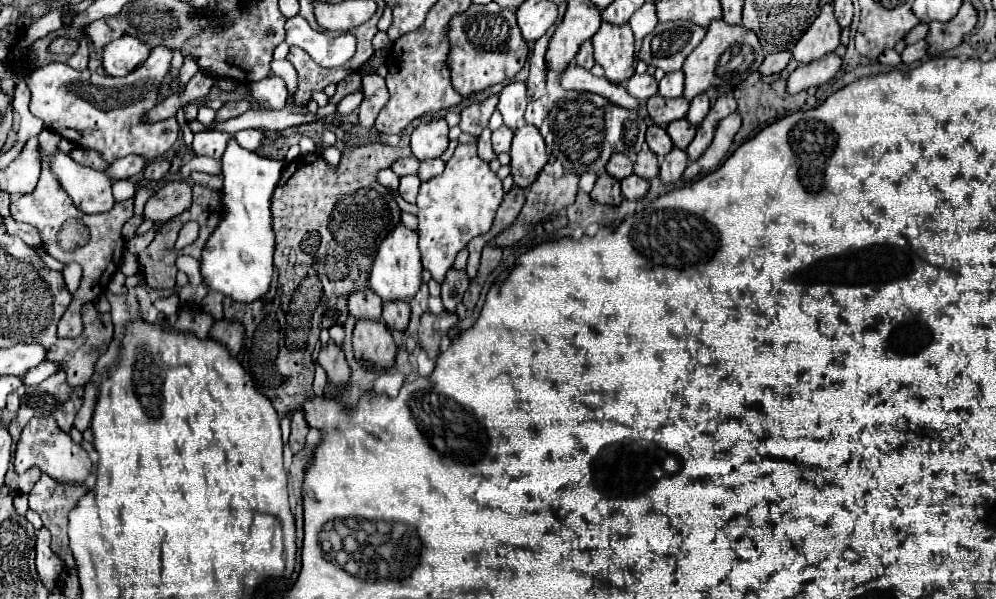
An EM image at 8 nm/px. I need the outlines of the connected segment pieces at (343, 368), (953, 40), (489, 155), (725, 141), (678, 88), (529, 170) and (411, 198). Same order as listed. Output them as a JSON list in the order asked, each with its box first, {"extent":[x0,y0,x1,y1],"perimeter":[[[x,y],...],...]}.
[{"extent":[318,341,350,387],"perimeter":[[[330,341],[328,345],[322,347],[320,355],[318,355],[318,363],[322,365],[322,369],[328,375],[328,381],[334,387],[346,387],[348,379],[350,379],[350,367],[344,359],[344,353],[340,347],[334,345],[334,341]]]},{"extent":[926,1,978,57],"perimeter":[[[966,1],[962,3],[958,15],[946,23],[938,23],[938,21],[932,21],[930,23],[930,31],[926,35],[926,43],[928,43],[928,55],[934,57],[934,55],[940,55],[948,49],[954,49],[962,43],[962,37],[968,35],[974,25],[978,21],[978,15],[976,15],[976,9]]]},{"extent":[478,129,496,163],"perimeter":[[[484,129],[482,135],[478,137],[478,157],[486,163],[490,163],[496,157],[496,153],[492,149],[492,143],[490,143],[490,129]]]},{"extent":[682,113,742,181],"perimeter":[[[732,113],[730,117],[722,119],[718,131],[714,133],[714,141],[710,143],[710,147],[706,149],[706,153],[698,161],[694,161],[694,163],[690,163],[686,167],[682,179],[684,181],[692,181],[698,175],[714,171],[722,163],[722,159],[726,157],[726,153],[728,153],[728,149],[732,145],[732,139],[738,133],[740,125],[742,125],[742,119],[738,117],[738,113]]]},{"extent":[658,71,684,99],"perimeter":[[[674,71],[670,75],[664,75],[658,83],[658,93],[660,97],[664,99],[674,99],[674,97],[680,97],[682,91],[684,91],[684,75],[680,71]]]},{"extent":[510,125,548,189],"perimeter":[[[524,125],[522,129],[518,129],[512,139],[510,157],[512,157],[510,167],[512,167],[514,185],[522,189],[530,187],[536,181],[538,173],[548,163],[544,139],[538,133],[538,129],[534,129],[532,125]]]},{"extent":[400,175,420,203],"perimeter":[[[416,175],[402,177],[400,179],[400,195],[402,195],[402,199],[408,201],[408,203],[416,203],[418,187],[420,187],[420,179]]]}]

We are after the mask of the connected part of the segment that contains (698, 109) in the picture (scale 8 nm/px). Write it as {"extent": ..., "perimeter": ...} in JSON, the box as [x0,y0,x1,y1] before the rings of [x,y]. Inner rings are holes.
{"extent":[686,95,710,125],"perimeter":[[[698,95],[690,101],[690,109],[688,109],[688,115],[686,119],[692,123],[692,125],[700,125],[704,121],[704,117],[708,115],[710,111],[710,101],[708,101],[708,95]]]}

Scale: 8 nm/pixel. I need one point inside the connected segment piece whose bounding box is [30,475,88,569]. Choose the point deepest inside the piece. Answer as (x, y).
(53, 501)

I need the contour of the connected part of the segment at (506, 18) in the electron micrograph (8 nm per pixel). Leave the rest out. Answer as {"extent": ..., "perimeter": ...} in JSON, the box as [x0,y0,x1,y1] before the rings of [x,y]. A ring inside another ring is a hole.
{"extent":[450,1,528,97],"perimeter":[[[494,1],[488,5],[470,5],[466,13],[460,13],[450,21],[450,71],[452,85],[462,97],[470,97],[484,91],[490,85],[512,79],[526,63],[528,45],[516,25],[516,15],[510,9],[502,9]]]}

